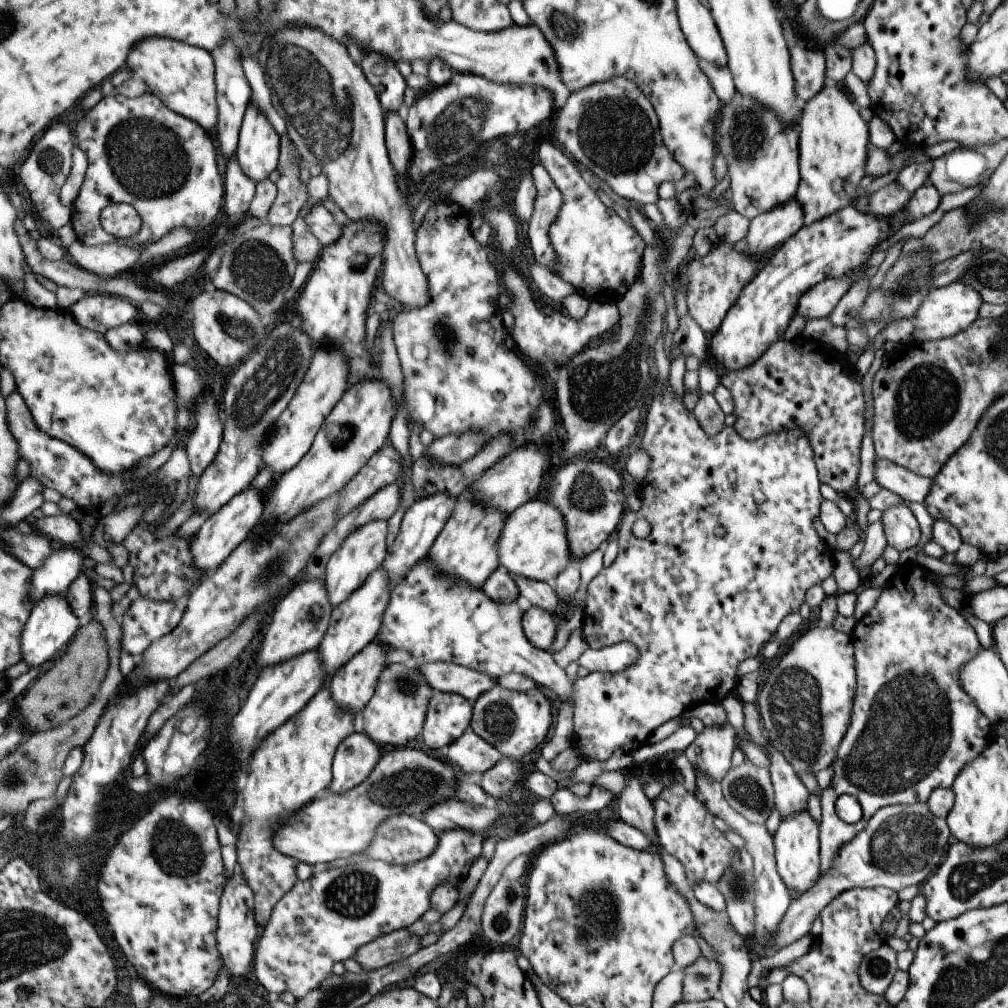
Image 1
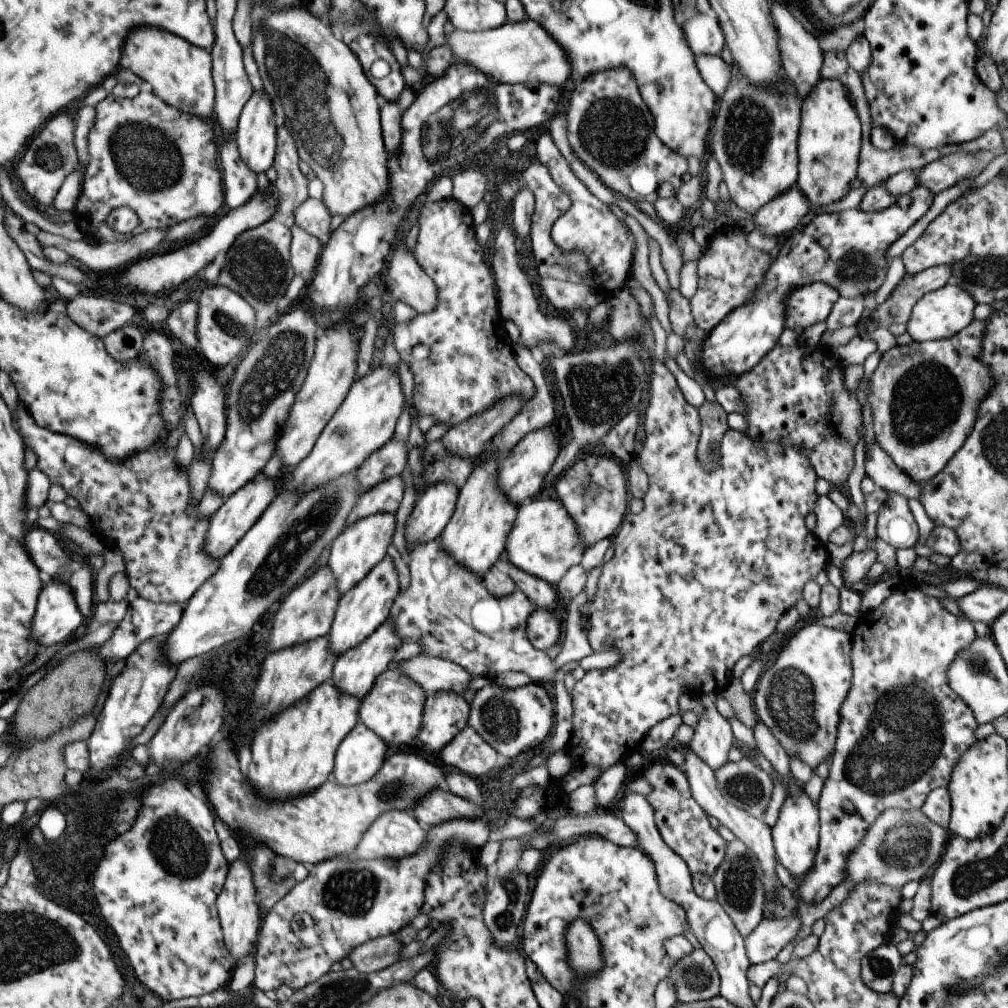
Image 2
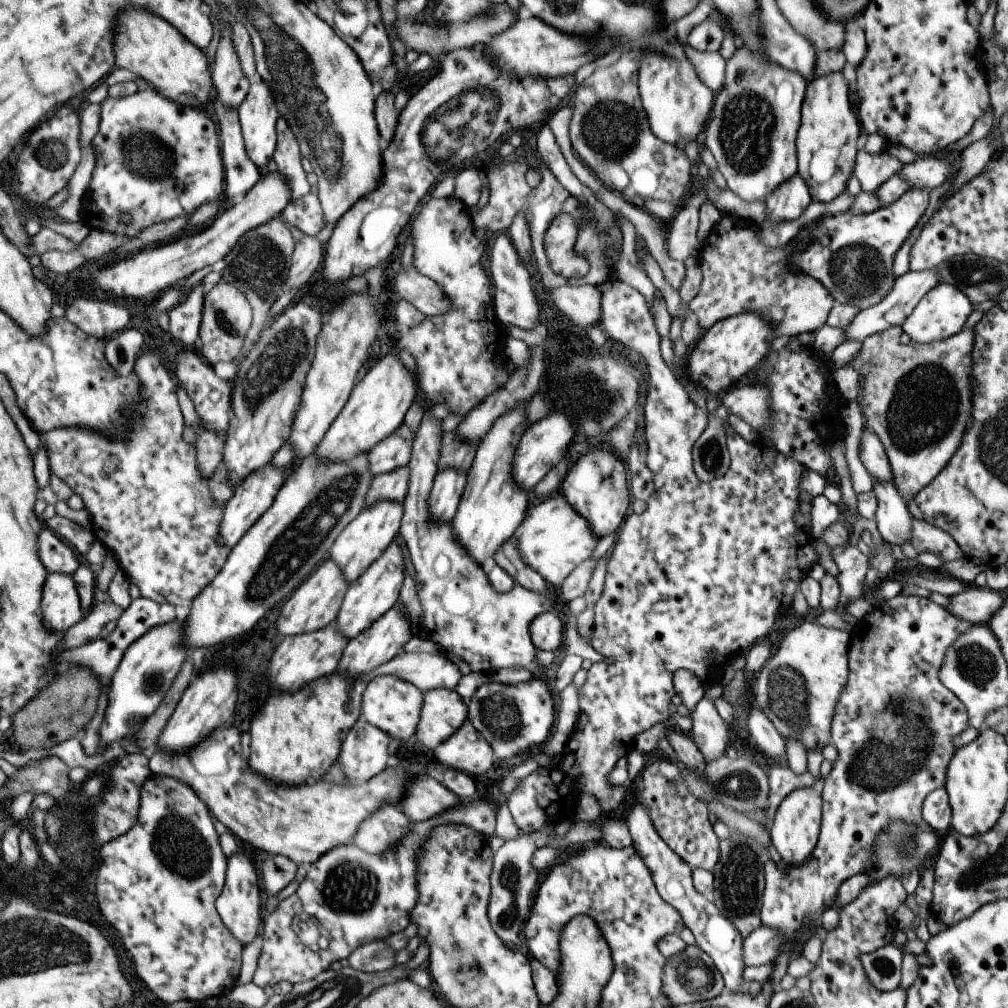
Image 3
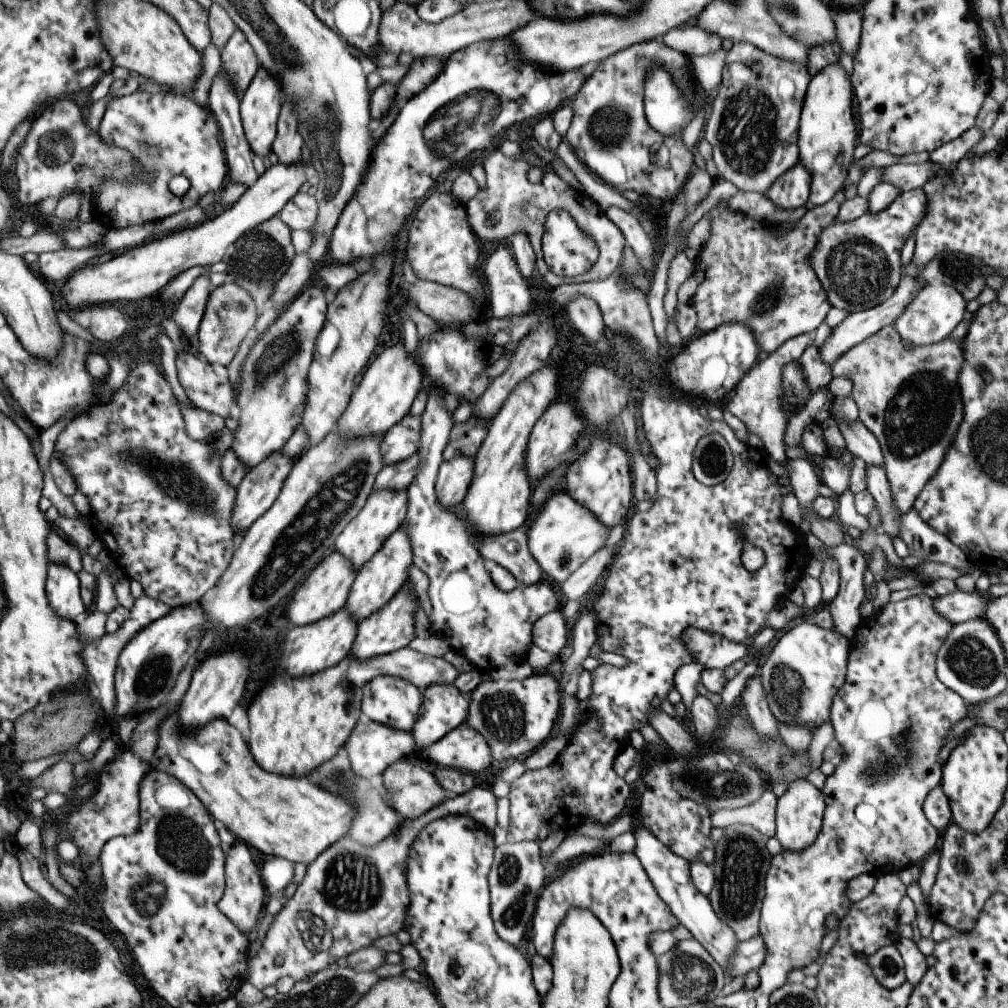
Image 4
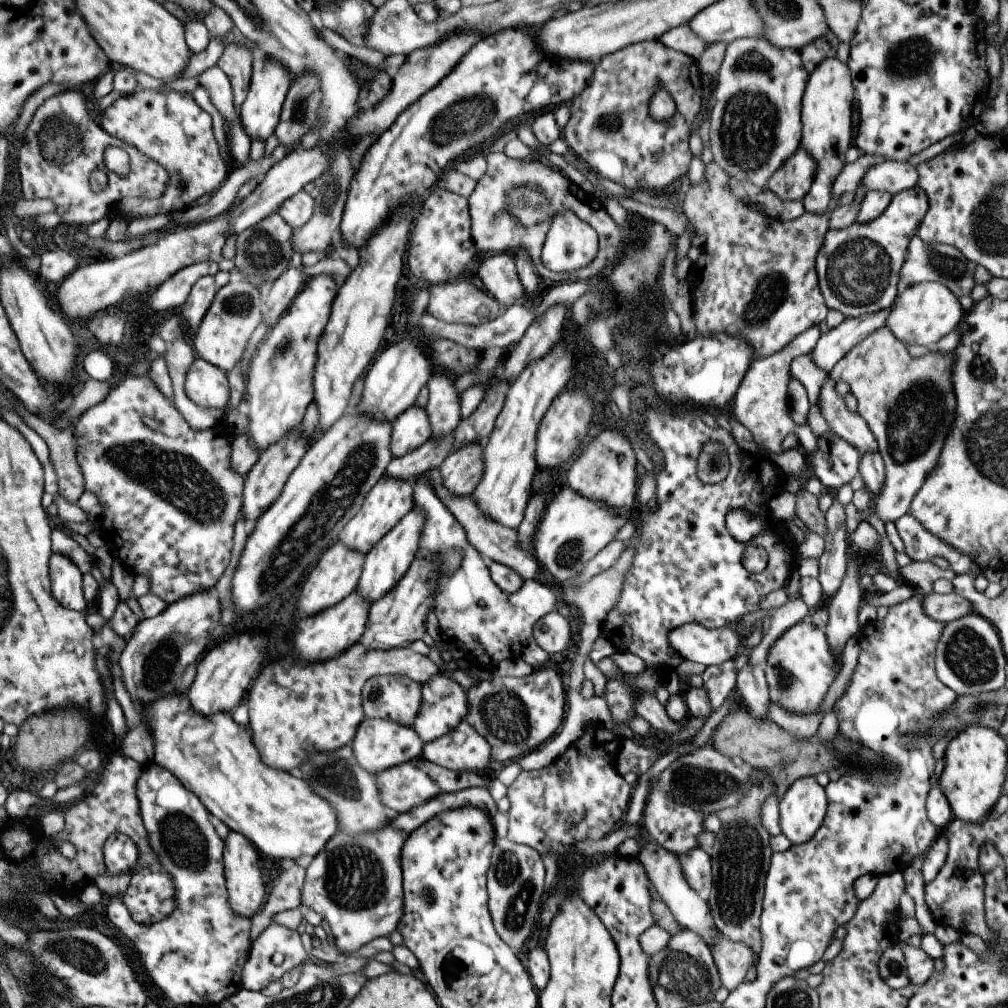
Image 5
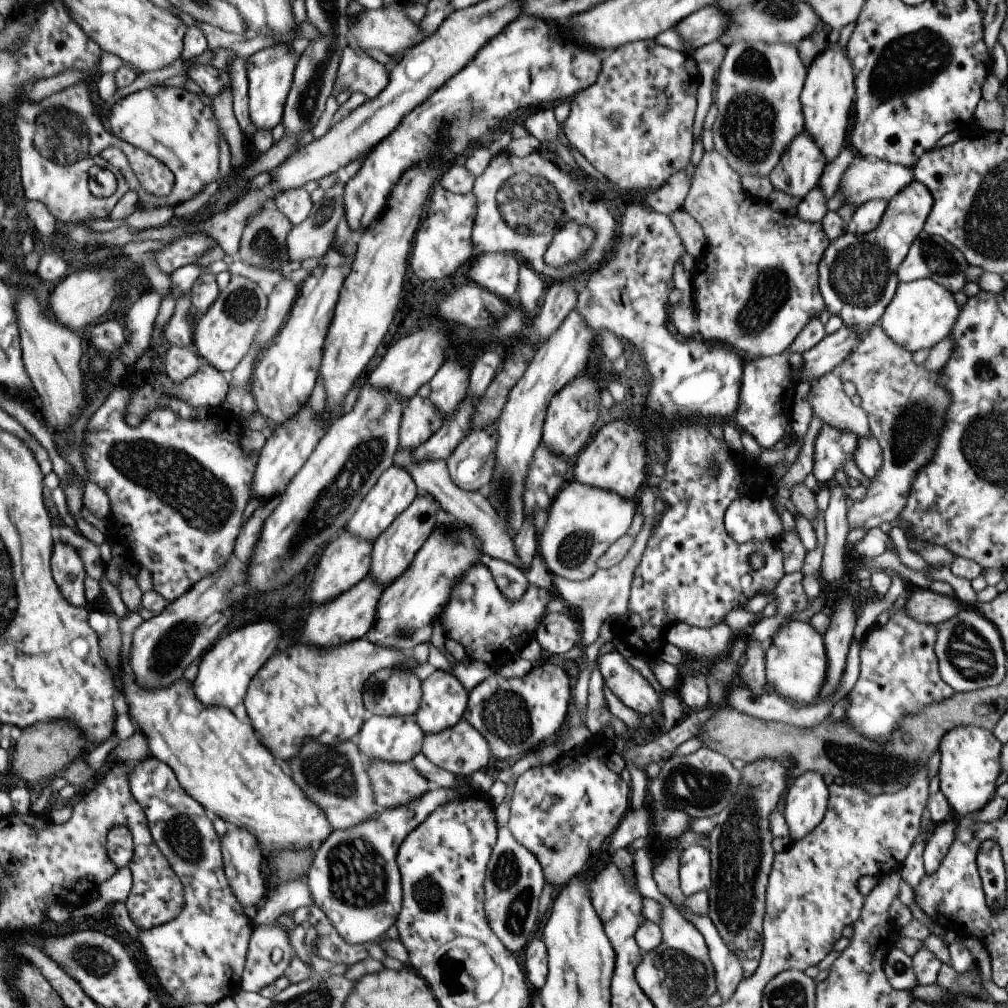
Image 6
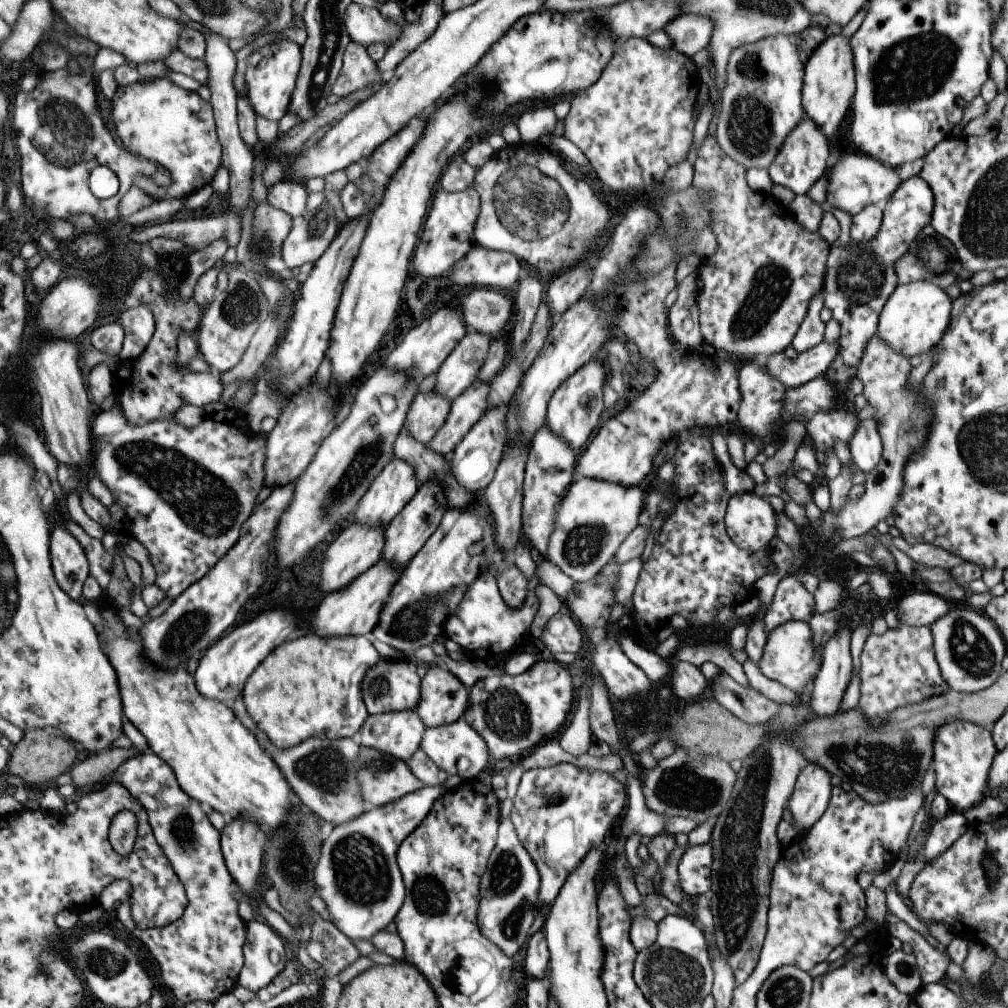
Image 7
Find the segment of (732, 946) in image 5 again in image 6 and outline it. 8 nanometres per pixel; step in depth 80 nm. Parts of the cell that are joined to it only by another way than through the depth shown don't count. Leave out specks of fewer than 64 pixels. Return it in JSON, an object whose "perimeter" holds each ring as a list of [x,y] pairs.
{"perimeter":[[[675,907],[678,913],[689,922],[692,922],[703,935],[708,957],[712,964],[714,985],[722,1003],[729,1000],[735,990],[736,984],[742,979],[742,970],[739,961],[734,957],[735,952],[720,939],[717,929],[709,917],[698,917],[689,910]]]}

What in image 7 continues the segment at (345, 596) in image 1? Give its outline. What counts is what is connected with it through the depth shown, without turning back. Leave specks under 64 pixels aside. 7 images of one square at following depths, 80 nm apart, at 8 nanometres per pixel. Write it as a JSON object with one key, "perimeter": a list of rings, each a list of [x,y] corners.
{"perimeter":[[[391,458],[387,465],[381,469],[375,480],[369,485],[365,496],[360,500],[355,518],[356,522],[367,526],[380,526],[385,528],[389,521],[399,516],[401,509],[412,500],[419,490],[419,482],[413,467],[404,460]]]}

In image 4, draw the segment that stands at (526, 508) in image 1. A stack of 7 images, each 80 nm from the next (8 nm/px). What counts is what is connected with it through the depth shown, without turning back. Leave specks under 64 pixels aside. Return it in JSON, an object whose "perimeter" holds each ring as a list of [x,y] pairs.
{"perimeter":[[[555,490],[531,517],[526,529],[526,545],[531,556],[537,561],[541,572],[560,584],[574,570],[577,570],[607,540],[610,530],[581,503],[575,502],[565,490]]]}

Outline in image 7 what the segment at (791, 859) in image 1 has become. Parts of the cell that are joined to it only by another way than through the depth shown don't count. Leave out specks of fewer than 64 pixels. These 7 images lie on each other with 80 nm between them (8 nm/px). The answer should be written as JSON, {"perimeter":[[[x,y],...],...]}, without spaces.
{"perimeter":[[[806,763],[796,776],[786,807],[800,828],[810,828],[827,808],[832,787],[829,777],[825,769],[813,763]]]}

